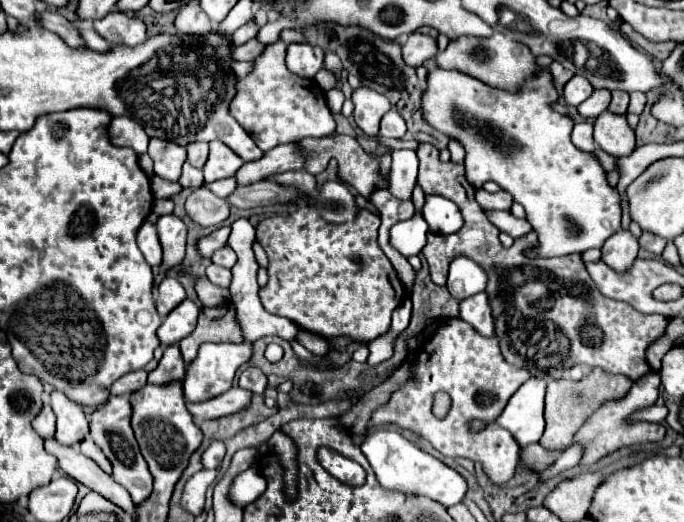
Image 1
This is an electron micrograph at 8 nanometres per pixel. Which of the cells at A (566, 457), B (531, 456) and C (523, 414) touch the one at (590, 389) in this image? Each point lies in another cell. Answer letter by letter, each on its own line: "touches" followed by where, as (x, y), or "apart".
A: touches (567, 447)
B: touches (547, 449)
C: touches (543, 412)

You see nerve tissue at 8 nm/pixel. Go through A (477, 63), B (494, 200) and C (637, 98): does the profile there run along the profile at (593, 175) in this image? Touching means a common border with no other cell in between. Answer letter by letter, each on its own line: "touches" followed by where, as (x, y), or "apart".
A: touches (507, 89)
B: touches (508, 193)
C: apart

